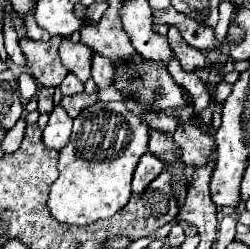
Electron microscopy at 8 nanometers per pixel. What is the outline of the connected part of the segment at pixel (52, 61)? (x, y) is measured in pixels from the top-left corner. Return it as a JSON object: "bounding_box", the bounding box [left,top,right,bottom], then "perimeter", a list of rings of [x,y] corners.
{"bounding_box":[20,35,68,86],"perimeter":[[[55,35],[48,42],[33,41],[30,38],[20,40],[20,48],[28,60],[26,66],[40,86],[58,86],[68,74],[58,58],[61,38]]]}

